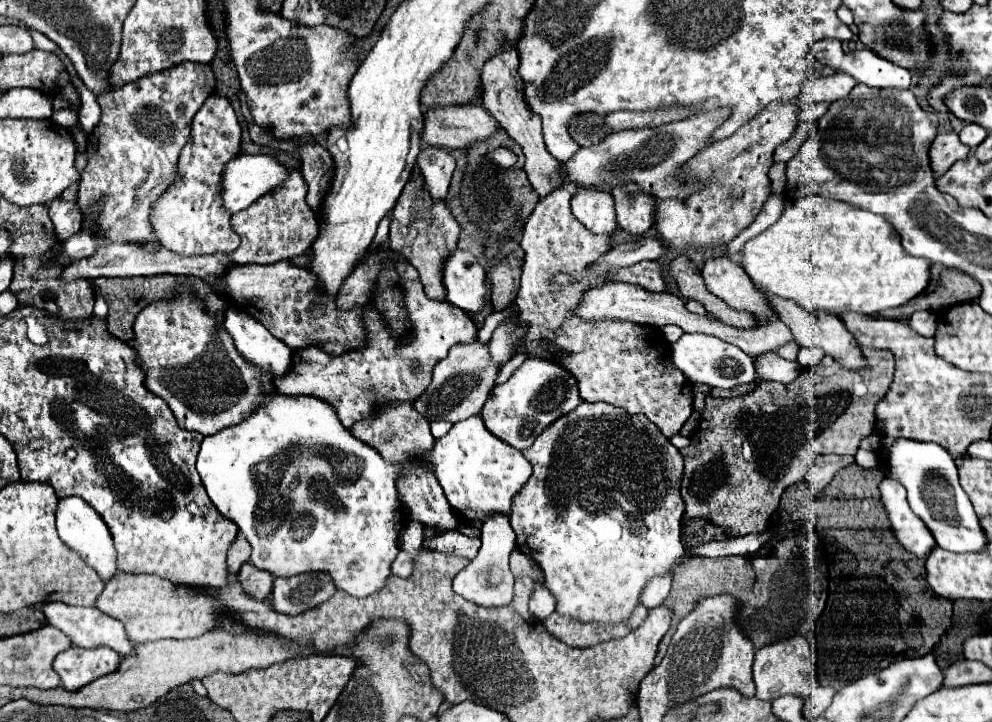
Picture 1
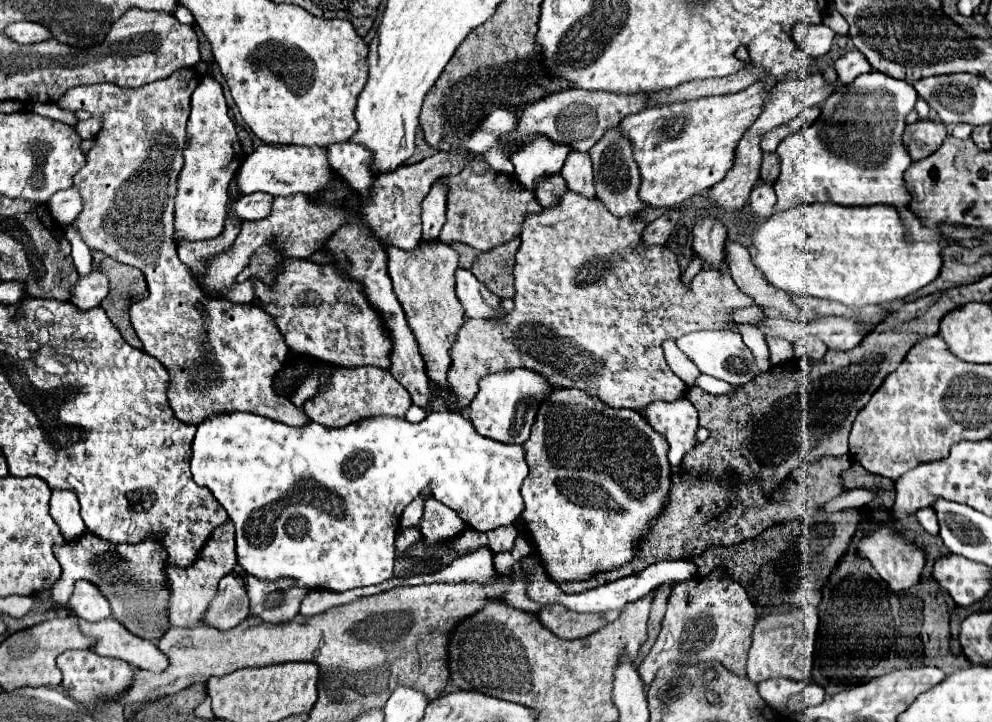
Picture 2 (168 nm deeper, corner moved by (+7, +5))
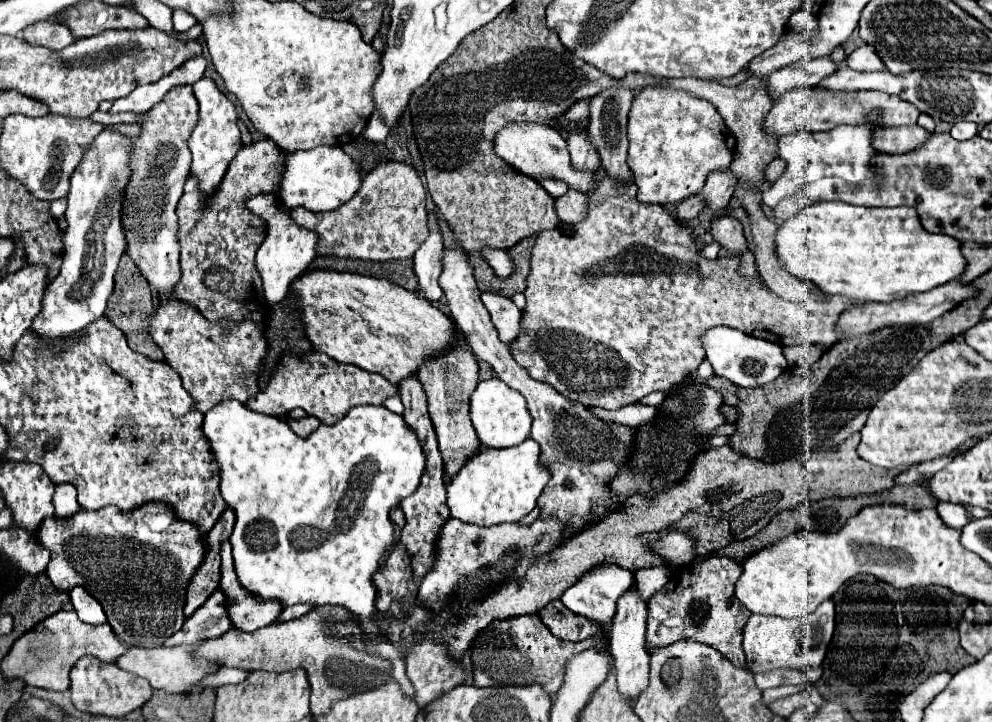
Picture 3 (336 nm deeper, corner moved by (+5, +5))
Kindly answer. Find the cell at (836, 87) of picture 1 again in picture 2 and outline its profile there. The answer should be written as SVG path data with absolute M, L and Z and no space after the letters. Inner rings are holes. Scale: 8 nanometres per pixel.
M859 50L847 52L843 54L837 62L835 62L835 72L839 74L839 82L841 84L849 84L853 82L859 74L865 74L871 70L871 64L865 60L865 56Z

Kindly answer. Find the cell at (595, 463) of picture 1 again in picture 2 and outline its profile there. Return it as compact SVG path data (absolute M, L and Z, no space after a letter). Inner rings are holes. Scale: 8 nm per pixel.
M555 388L551 398L545 400L537 412L533 430L531 430L531 438L523 444L525 450L525 460L529 464L529 476L525 478L523 486L521 486L521 496L525 500L525 510L521 512L521 534L533 544L535 552L541 558L541 564L547 572L547 576L557 582L583 582L583 580L591 580L601 572L609 572L615 568L621 568L625 564L629 564L641 542L645 540L645 532L649 532L653 528L653 522L661 516L661 512L665 510L665 504L669 504L669 476L671 476L671 464L667 460L667 452L669 452L669 444L665 444L665 438L659 436L659 432L637 412L637 410L615 410L611 406L605 406L605 402L601 398L589 396L587 392L581 390L567 390L567 388Z

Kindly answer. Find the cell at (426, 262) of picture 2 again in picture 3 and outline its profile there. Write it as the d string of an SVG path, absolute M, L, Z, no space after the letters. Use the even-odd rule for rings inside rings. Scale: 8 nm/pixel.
M465 344L457 346L455 350L441 354L439 358L427 360L421 370L419 370L419 382L423 384L423 390L427 394L427 404L429 404L429 416L433 420L435 432L437 432L437 442L439 442L439 452L443 456L443 470L445 470L445 480L451 480L459 468L471 458L479 454L479 438L477 432L471 424L469 418L469 398L479 382L479 366L477 358L473 356L471 348Z

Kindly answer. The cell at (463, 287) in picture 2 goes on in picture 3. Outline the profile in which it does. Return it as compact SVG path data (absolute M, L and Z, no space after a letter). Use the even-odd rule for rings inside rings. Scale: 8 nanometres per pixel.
M483 292L481 302L487 308L491 322L495 326L495 330L499 332L499 338L503 340L503 344L511 344L521 330L519 322L521 322L523 312L513 304L511 298L491 294L491 292Z

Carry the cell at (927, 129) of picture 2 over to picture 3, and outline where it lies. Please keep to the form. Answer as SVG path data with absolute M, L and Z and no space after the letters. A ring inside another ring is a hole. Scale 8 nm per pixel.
M913 124L913 126L895 126L895 128L879 128L873 130L871 144L877 152L887 152L887 154L903 154L913 150L915 146L923 144L931 134Z

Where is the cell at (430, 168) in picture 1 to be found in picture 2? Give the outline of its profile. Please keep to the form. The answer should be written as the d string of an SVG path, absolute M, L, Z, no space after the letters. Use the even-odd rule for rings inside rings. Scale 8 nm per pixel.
M439 178L431 192L425 196L421 204L421 218L423 218L423 240L435 240L439 236L441 226L445 224L445 208L447 208L447 192L445 180Z

